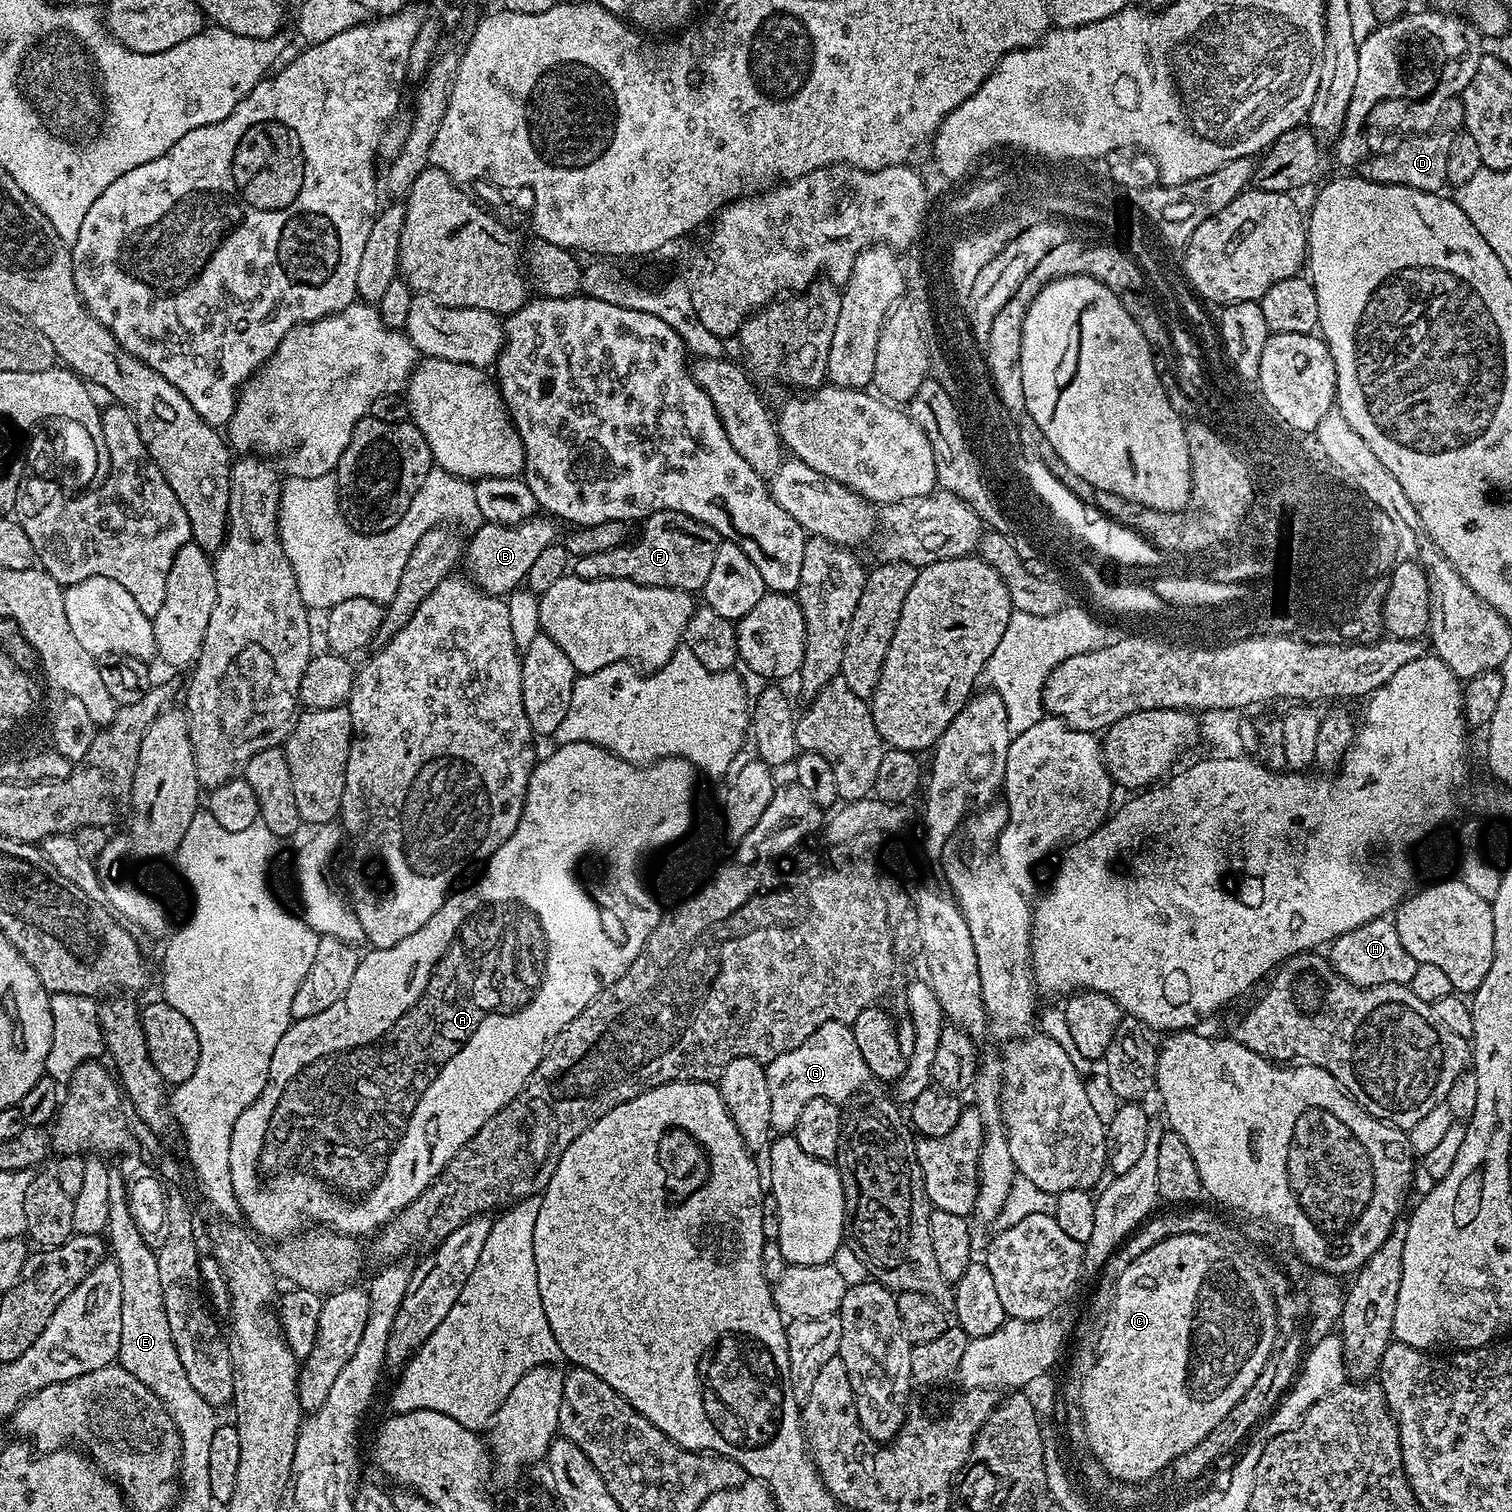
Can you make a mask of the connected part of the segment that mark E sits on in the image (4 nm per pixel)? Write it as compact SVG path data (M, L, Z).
M113 1174L110 1178L110 1214L106 1240L111 1255L121 1270L122 1280L122 1336L118 1357L119 1367L125 1368L138 1382L142 1382L166 1406L177 1427L192 1426L192 1436L203 1437L206 1430L217 1427L217 1409L202 1398L190 1384L186 1371L170 1334L170 1325L163 1308L161 1283L158 1282L157 1253L131 1216L125 1177Z

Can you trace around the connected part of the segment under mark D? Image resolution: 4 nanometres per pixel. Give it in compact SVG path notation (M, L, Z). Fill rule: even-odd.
M1453 98L1444 104L1443 113L1438 121L1438 127L1423 134L1412 134L1397 146L1393 152L1381 150L1369 155L1360 161L1358 165L1359 175L1370 182L1379 184L1397 184L1423 192L1439 193L1440 187L1448 184L1446 178L1446 158L1450 154L1450 142L1454 130L1459 129L1464 123L1463 99Z

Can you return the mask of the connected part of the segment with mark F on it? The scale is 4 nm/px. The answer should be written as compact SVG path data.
M656 512L641 528L636 541L602 554L575 557L574 574L583 580L632 580L642 586L677 588L693 594L704 589L722 539L713 528L681 512Z

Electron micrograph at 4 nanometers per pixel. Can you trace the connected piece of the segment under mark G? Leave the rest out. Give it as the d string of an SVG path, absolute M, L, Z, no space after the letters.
M833 1020L818 1026L802 1046L767 1061L766 1067L766 1086L770 1086L770 1122L776 1134L788 1134L795 1129L798 1114L802 1114L806 1102L814 1102L814 1098L847 1102L863 1089L860 1087L867 1080L873 1079L872 1071L866 1062L862 1062L851 1027Z

